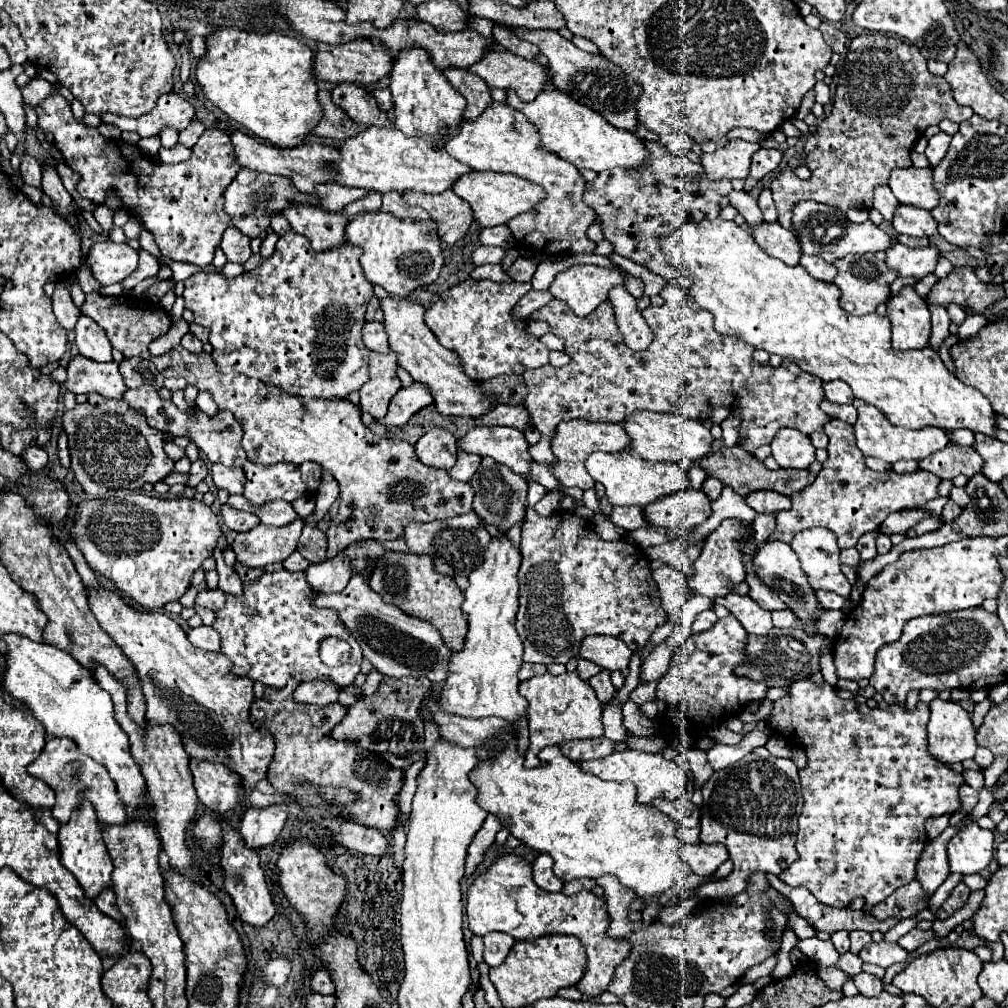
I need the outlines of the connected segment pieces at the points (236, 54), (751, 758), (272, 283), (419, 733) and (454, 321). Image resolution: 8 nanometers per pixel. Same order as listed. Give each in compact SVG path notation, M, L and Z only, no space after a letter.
M215 27L213 33L205 37L205 55L197 61L195 79L201 85L205 97L219 107L229 119L247 127L261 139L267 139L279 147L301 145L305 135L321 119L321 107L317 103L317 79L311 71L313 51L299 39L279 35L279 33L255 33L239 27Z
M749 753L735 765L711 775L711 779L703 785L703 809L699 825L701 841L723 843L729 849L733 871L723 879L693 889L695 897L735 897L735 893L743 893L743 889L747 889L747 877L751 877L751 873L763 871L779 875L797 859L797 819L803 809L799 789L801 783L797 765L791 759L779 759L773 755L759 759L755 753Z
M285 233L279 237L277 241L277 249L275 253L269 257L269 259L263 259L263 263L253 269L253 271L243 271L239 277L235 279L225 279L223 275L219 273L197 273L197 275L191 275L187 281L185 281L185 291L183 291L183 297L185 297L185 307L193 311L193 317L195 317L195 323L203 325L203 327L209 327L211 335L209 335L209 343L213 345L213 357L215 357L215 363L217 363L217 371L221 373L231 373L231 371L237 371L237 373L245 373L247 377L255 377L255 379L261 379L263 383L267 385L277 385L277 387L283 387L287 393L295 393L295 395L301 395L305 399L315 399L315 397L323 397L323 399L335 399L335 397L347 397L351 391L355 389L361 389L363 381L367 381L369 373L367 373L367 357L369 357L369 349L363 345L363 335L361 335L361 329L363 329L363 323L365 323L365 309L369 305L369 299L373 297L373 285L365 279L363 275L363 269L359 265L359 253L361 249L359 247L351 247L349 243L343 243L339 249L331 249L331 251L323 251L323 253L315 253L307 241L307 237L299 235L299 233Z
M383 677L379 689L371 697L359 697L357 703L349 705L345 719L333 729L335 739L359 739L363 749L381 755L387 763L397 769L407 769L411 763L421 761L425 755L423 721L419 719L419 707L429 691L427 679L387 679Z
M467 279L441 297L427 309L425 323L437 337L437 341L455 351L463 367L469 367L469 375L477 381L493 379L505 373L523 375L527 369L537 369L549 363L549 349L529 333L525 333L525 321L511 317L513 305L531 291L531 283L493 283Z

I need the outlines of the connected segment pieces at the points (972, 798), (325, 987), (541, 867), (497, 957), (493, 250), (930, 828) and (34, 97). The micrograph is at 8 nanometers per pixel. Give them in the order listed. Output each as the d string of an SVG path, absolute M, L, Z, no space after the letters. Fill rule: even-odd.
M963 783L959 787L959 797L961 797L961 807L966 813L970 813L979 799L979 792L974 790L973 787L969 787L967 783Z
M321 969L313 975L311 987L313 987L313 991L317 991L321 995L335 995L335 983L333 983L331 973L327 969Z
M541 853L535 859L533 879L545 891L561 891L561 887L563 887L563 881L559 877L555 877L555 873L553 873L553 861L551 861L551 855L547 855L547 853Z
M487 933L483 937L485 943L485 963L489 967L497 967L505 961L507 953L511 951L511 947L515 945L515 939L507 933Z
M477 247L471 255L471 263L473 267L481 267L487 263L501 263L503 255L505 255L505 249L501 247Z
M941 815L937 819L931 819L931 825L927 825L927 833L931 837L937 837L943 833L943 829L949 825L949 815Z
M35 77L35 79L31 79L25 87L21 87L21 93L23 93L25 103L35 109L43 99L47 99L47 97L59 93L59 91L57 91L57 87L55 87L53 83L45 81L45 79L41 79L41 77Z

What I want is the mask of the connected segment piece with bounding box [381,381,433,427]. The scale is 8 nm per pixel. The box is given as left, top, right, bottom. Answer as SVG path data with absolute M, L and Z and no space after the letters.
M413 381L413 385L401 387L399 393L395 393L395 397L389 403L389 411L381 419L381 423L401 427L409 421L409 417L413 413L417 413L419 409L423 409L431 403L433 403L433 397L431 397L431 393L427 393L427 385L419 385L417 381Z

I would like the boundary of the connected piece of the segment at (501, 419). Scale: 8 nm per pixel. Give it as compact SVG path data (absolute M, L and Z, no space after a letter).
M497 405L491 413L477 417L479 425L507 425L519 431L525 431L529 425L529 415L523 405Z

